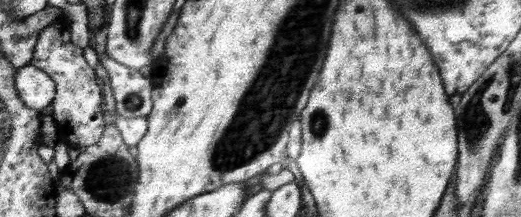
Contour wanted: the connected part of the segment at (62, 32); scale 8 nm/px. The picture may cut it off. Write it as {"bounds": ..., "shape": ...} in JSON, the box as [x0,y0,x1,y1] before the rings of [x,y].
{"bounds":[30,24,105,149],"shape":[[[57,24],[48,26],[39,33],[30,65],[47,73],[55,83],[55,96],[52,100],[51,116],[56,123],[58,140],[63,140],[71,149],[89,147],[96,144],[105,132],[105,117],[102,115],[102,93],[96,85],[94,69],[84,61],[82,49],[71,41],[68,26]]]}

